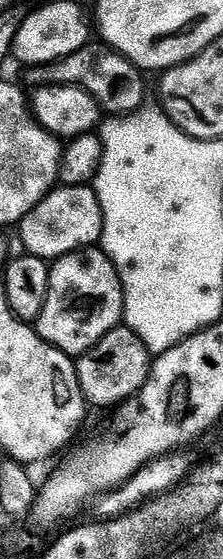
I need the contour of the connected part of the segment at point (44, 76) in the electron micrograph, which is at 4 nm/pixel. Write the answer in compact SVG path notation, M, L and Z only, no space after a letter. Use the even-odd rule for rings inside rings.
M91 43L80 47L72 55L54 62L53 65L40 65L29 70L31 86L75 85L92 99L96 99L99 110L106 115L134 115L143 108L146 101L146 81L143 70L133 65L124 55L105 43Z

